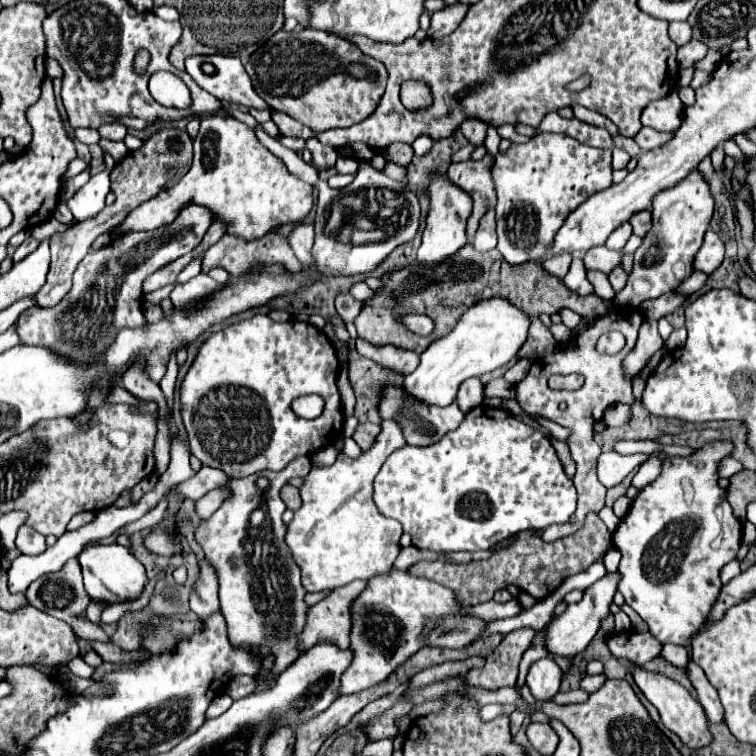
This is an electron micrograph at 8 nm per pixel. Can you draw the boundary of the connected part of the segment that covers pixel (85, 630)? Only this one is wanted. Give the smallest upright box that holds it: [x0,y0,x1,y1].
[25,557,110,642]

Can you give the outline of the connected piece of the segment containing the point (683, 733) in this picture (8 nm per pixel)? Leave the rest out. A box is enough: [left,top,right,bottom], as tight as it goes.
[631,667,713,749]

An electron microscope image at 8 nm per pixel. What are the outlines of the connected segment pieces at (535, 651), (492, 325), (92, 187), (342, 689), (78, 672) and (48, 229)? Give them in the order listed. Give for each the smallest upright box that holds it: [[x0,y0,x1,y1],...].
[[515,625,548,691],[403,297,531,405],[61,151,116,221],[337,569,485,693],[67,656,95,678],[31,217,73,241]]

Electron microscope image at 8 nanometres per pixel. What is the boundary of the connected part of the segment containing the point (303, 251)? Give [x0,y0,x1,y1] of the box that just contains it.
[289,225,313,265]

